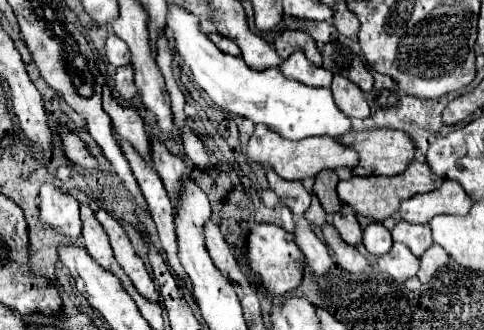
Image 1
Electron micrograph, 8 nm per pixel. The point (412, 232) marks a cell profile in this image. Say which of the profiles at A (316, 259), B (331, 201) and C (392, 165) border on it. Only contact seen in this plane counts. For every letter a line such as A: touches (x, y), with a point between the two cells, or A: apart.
A: apart
B: apart
C: apart

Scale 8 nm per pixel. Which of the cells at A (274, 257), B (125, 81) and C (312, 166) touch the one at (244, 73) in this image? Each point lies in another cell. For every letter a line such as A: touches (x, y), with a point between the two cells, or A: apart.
A: apart
B: apart
C: touches (293, 139)

